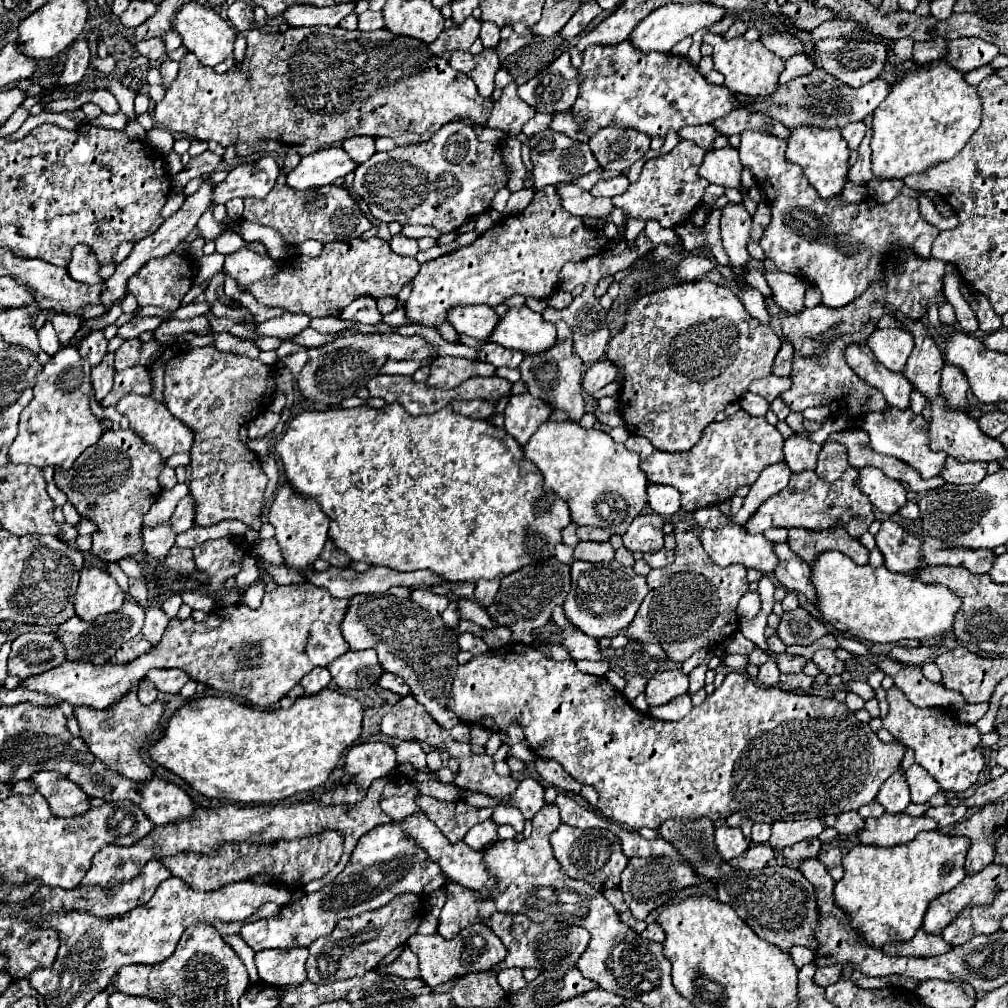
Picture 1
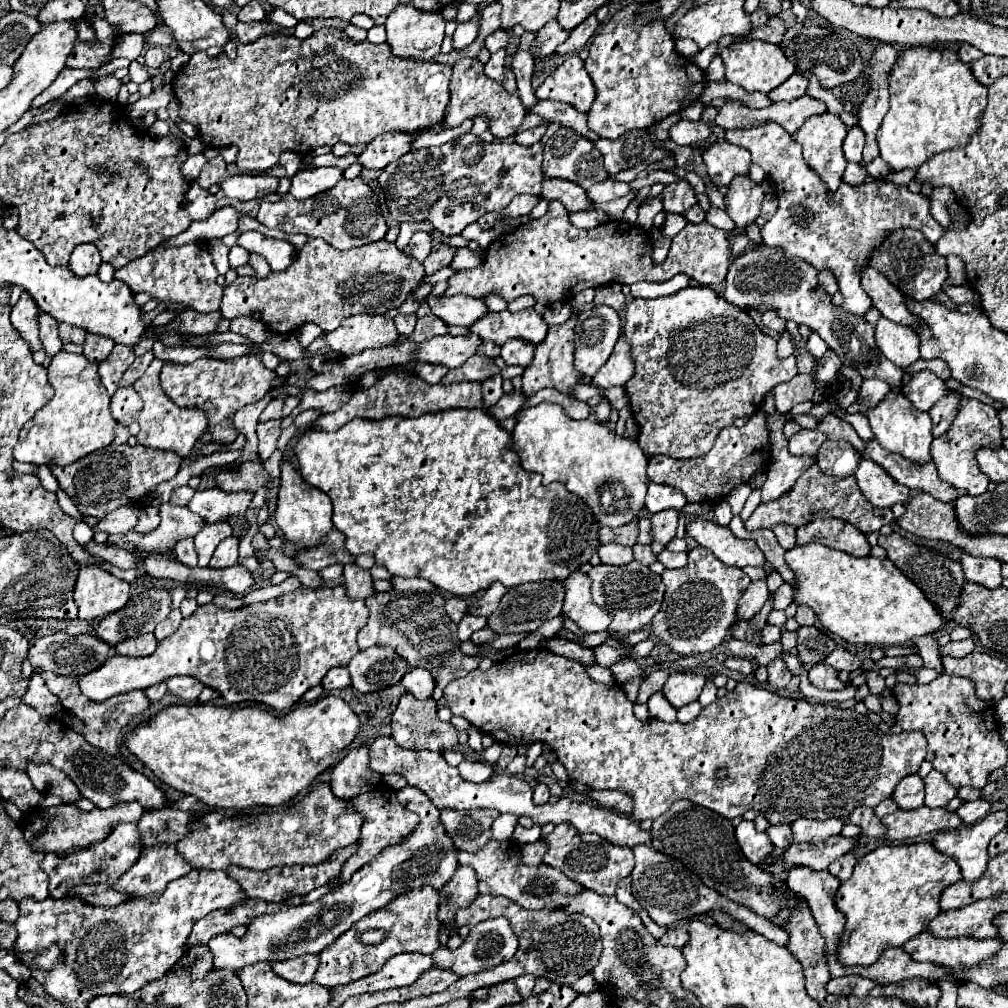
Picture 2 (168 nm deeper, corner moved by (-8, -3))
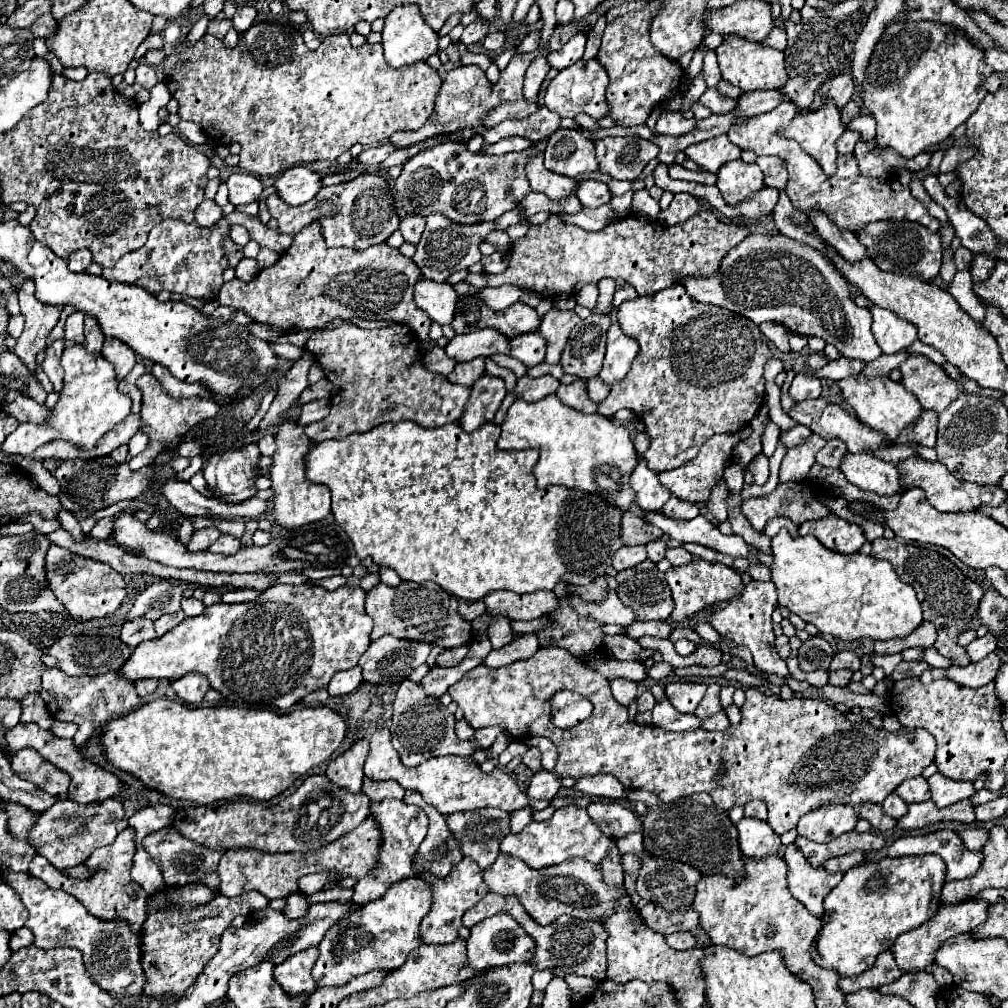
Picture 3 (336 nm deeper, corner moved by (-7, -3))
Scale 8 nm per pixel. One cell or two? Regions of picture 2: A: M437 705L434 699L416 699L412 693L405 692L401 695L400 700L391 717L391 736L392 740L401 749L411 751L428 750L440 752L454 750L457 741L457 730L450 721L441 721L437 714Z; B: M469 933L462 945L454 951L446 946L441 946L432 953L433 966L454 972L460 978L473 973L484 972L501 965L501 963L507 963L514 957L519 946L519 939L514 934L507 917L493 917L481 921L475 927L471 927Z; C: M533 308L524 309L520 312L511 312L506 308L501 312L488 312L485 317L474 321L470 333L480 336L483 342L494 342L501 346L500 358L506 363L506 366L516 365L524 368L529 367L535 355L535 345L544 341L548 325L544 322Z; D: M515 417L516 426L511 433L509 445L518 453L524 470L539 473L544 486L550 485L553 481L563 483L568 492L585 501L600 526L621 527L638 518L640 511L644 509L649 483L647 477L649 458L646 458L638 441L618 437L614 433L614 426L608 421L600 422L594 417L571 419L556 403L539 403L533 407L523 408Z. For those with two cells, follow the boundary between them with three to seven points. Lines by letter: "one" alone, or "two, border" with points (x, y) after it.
A: one
B: one
C: two, border (500, 345), (505, 340), (513, 337), (531, 342), (534, 345)
D: one

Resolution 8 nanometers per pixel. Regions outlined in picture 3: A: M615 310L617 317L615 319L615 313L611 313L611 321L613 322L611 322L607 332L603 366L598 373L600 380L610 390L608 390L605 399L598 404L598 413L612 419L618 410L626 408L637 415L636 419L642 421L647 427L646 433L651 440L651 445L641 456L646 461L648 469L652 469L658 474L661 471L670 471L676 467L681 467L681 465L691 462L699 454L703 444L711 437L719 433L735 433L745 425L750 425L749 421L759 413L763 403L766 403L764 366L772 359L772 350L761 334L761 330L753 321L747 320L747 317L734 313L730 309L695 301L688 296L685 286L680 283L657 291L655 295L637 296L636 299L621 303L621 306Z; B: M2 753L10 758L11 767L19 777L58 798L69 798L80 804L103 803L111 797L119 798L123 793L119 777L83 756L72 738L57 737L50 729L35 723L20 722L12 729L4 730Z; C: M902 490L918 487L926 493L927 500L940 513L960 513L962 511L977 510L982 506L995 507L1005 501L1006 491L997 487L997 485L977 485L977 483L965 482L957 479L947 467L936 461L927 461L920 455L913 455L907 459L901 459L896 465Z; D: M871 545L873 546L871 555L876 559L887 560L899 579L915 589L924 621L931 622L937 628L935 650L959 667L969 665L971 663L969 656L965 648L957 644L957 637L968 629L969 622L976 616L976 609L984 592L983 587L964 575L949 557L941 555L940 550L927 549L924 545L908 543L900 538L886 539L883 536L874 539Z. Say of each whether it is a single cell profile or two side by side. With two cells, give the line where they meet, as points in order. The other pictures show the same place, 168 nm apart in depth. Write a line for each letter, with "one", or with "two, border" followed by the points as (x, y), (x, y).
A: two, border (616, 318), (620, 328), (636, 342), (638, 351), (628, 371), (610, 388)
B: two, border (10, 758), (21, 748), (34, 748), (46, 760), (67, 774), (70, 782), (66, 797)
C: one
D: one

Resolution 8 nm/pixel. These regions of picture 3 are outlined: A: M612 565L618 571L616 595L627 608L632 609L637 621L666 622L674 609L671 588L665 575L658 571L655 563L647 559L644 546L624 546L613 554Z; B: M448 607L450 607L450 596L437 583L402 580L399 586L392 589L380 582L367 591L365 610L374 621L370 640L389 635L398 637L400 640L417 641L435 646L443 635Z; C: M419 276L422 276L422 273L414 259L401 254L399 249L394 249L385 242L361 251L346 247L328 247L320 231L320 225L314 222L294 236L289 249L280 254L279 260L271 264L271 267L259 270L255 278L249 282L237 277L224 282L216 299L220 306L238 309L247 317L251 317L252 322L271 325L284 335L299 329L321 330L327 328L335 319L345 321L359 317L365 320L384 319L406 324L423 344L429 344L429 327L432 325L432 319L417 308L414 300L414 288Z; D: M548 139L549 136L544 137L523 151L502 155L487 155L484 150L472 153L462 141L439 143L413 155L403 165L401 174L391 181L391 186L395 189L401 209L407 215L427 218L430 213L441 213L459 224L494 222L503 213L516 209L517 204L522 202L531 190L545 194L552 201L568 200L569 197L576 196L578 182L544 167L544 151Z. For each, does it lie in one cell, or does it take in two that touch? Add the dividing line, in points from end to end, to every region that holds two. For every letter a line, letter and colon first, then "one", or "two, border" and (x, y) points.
A: two, border (646, 558), (638, 564), (618, 571)
B: one
C: one
D: two, border (543, 154), (540, 153), (534, 156), (525, 166), (525, 176), (528, 185), (532, 189)

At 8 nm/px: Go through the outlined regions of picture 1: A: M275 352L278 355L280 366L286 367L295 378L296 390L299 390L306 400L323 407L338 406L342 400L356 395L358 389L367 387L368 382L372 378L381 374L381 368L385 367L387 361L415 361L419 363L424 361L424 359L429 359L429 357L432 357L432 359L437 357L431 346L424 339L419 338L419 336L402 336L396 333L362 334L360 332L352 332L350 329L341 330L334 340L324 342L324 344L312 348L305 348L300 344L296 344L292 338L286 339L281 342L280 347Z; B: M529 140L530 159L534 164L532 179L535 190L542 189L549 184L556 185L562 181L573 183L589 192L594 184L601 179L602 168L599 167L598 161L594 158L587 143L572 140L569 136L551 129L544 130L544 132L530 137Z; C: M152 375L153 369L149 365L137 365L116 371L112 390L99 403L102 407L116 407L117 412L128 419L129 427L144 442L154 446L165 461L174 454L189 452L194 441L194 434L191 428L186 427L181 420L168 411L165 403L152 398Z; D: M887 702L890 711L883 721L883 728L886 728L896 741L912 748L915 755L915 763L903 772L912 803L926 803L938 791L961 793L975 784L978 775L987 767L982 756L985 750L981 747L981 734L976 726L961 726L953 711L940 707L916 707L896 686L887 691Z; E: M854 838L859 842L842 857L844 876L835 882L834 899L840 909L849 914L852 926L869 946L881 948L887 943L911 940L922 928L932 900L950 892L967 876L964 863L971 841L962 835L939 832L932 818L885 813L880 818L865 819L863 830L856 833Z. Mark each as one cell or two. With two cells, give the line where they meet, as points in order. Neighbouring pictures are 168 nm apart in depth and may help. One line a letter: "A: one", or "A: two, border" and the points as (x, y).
A: two, border (306, 348), (307, 361), (294, 377)
B: two, border (599, 167), (583, 173), (571, 182)
C: two, border (150, 395), (133, 392), (127, 393), (117, 402), (116, 406)
D: two, border (914, 763), (921, 765), (928, 772), (940, 790)
E: two, border (936, 829), (924, 830), (906, 843), (888, 846), (858, 843)

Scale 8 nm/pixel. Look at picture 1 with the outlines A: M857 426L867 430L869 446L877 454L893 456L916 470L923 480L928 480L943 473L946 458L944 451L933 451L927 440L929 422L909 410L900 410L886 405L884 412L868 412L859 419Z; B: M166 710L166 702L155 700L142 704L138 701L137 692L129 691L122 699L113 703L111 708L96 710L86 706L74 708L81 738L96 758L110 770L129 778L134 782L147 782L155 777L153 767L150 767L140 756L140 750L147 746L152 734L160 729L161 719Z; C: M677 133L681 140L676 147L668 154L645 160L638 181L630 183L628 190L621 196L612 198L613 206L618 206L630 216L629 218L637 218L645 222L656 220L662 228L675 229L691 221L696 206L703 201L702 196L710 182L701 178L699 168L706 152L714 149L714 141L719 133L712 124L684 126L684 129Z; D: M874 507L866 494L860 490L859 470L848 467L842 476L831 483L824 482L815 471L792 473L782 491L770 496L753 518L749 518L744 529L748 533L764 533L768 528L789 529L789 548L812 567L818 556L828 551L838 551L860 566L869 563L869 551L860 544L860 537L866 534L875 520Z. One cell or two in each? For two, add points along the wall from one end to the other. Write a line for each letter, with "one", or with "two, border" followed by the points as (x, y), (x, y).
A: one
B: one
C: two, border (681, 139), (695, 142), (705, 152)
D: two, border (789, 529), (792, 527), (804, 527), (820, 530), (838, 526), (858, 539)

